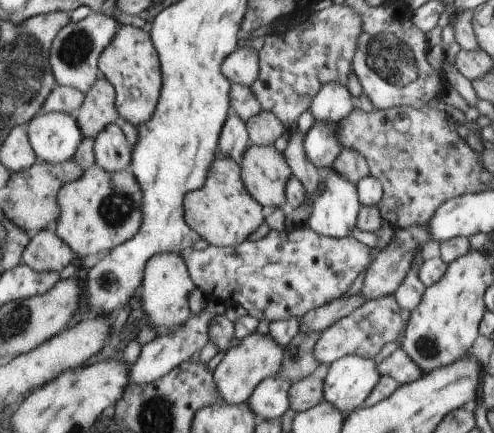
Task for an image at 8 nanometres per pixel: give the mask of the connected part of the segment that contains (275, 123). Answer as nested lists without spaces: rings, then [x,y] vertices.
[[[261,110],[246,122],[246,127],[254,145],[273,145],[281,135],[287,135],[284,123],[272,111]]]

